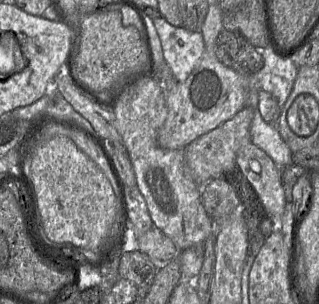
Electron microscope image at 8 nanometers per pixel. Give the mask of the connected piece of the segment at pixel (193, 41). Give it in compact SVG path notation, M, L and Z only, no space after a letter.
M163 16L153 19L161 41L164 58L178 83L184 82L205 51L201 32L175 27Z

